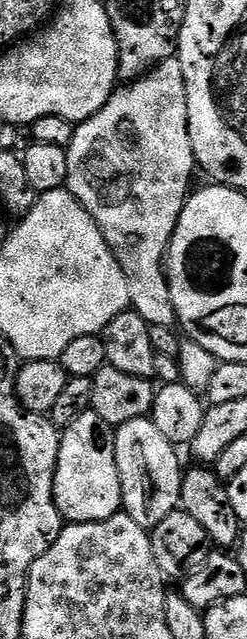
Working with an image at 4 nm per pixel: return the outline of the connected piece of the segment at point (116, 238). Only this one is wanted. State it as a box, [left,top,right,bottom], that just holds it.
[66,56,196,328]

